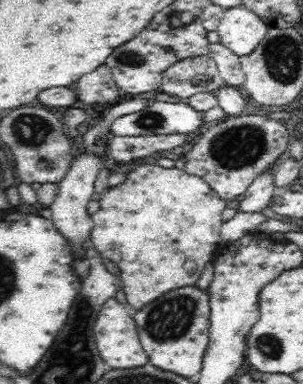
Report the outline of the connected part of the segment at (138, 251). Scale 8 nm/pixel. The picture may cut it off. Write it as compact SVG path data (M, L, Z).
M143 164L128 173L124 183L112 187L97 200L98 212L92 215L91 243L103 257L115 261L121 269L123 291L133 309L141 309L153 299L187 285L195 285L205 265L212 261L224 242L221 237L221 211L225 201L200 177L178 168L163 168L156 164Z

